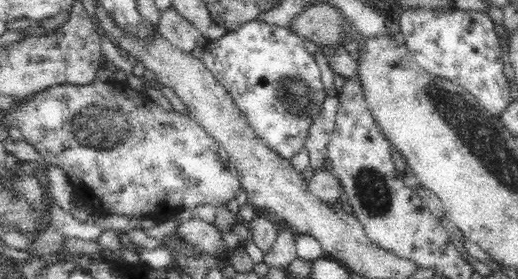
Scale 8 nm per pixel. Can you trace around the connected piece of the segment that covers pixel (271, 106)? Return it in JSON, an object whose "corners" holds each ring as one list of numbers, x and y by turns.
{"corners":[[257,18,227,31,218,40,208,40,200,56,206,69,232,96,236,107,245,115,254,132,282,158,292,158,305,148,310,125,323,112,327,94,322,83,321,68,315,56,304,48,303,38,288,28,268,24]]}

